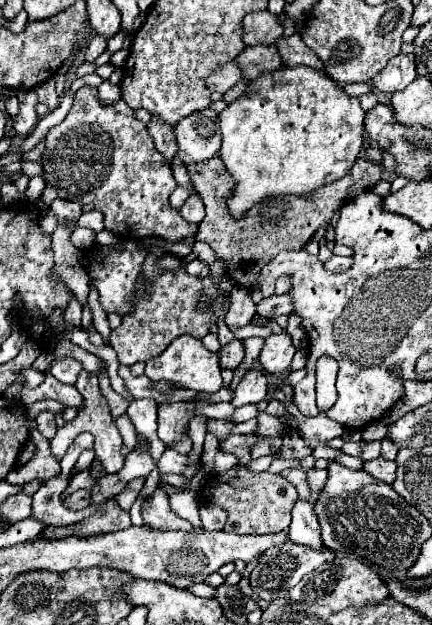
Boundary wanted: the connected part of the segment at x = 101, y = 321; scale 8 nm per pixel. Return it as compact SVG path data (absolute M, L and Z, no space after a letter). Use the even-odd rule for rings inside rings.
M90 285L88 303L92 313L93 324L97 331L102 335L104 343L109 345L108 337L111 332L111 328L107 320L107 313L105 313L104 309L102 308L99 302L98 292L93 285Z

